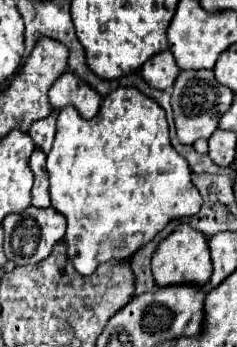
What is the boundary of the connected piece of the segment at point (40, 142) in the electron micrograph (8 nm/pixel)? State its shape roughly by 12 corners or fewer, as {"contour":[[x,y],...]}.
{"contour":[[58,110],[30,126],[34,144],[50,152]]}

